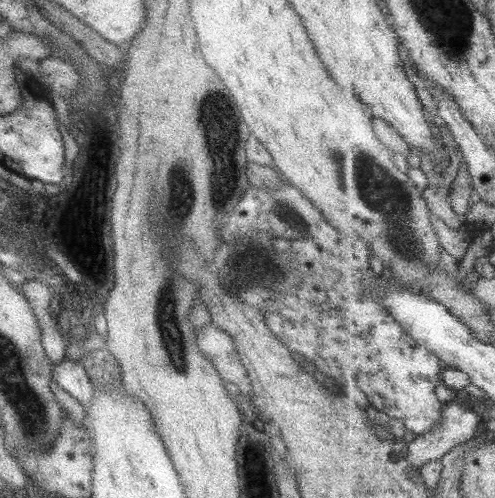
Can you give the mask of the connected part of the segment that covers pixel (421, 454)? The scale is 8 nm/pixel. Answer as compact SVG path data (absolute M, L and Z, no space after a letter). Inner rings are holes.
M453 398L446 402L442 423L433 432L409 438L408 461L419 468L426 462L441 460L461 444L473 442L479 420L477 412L473 412L464 399Z

